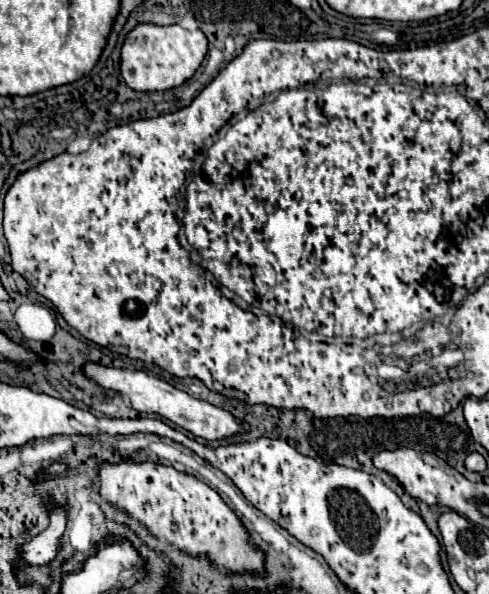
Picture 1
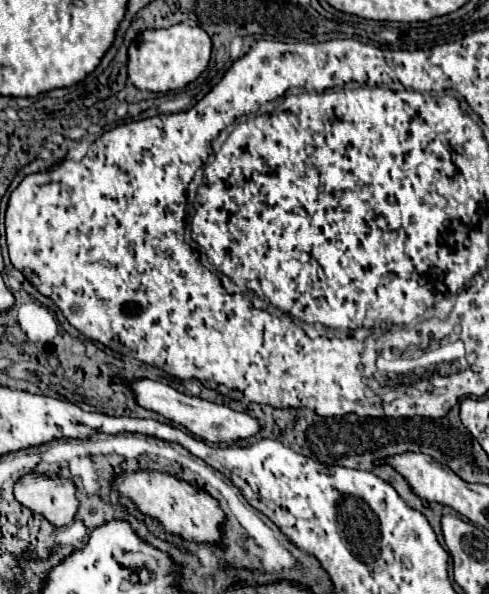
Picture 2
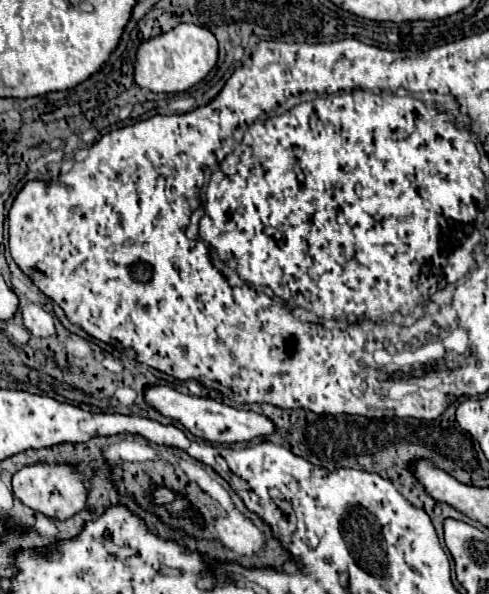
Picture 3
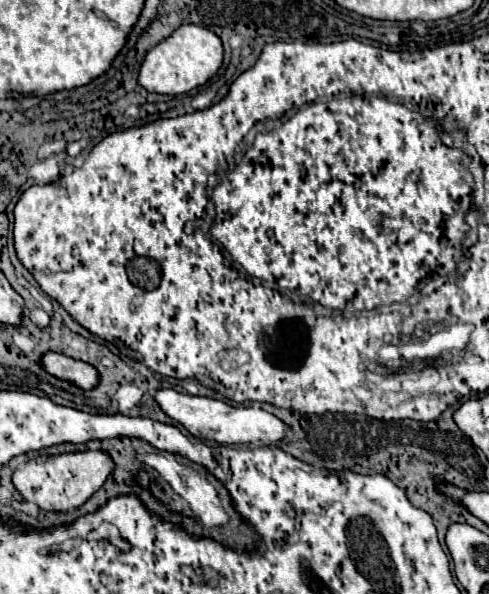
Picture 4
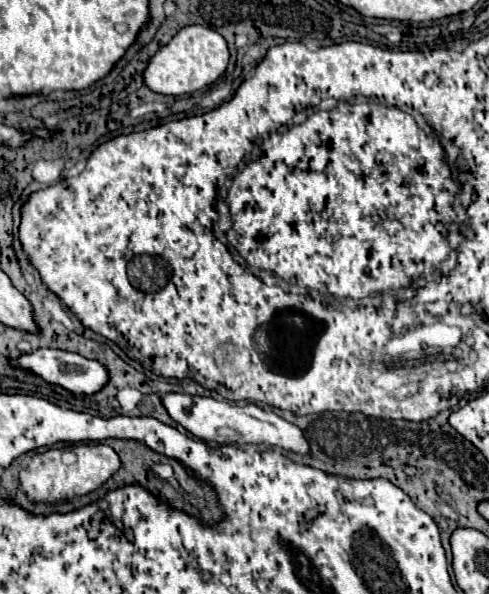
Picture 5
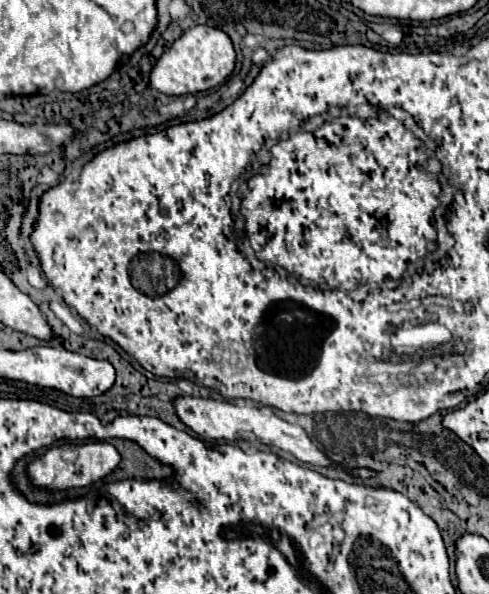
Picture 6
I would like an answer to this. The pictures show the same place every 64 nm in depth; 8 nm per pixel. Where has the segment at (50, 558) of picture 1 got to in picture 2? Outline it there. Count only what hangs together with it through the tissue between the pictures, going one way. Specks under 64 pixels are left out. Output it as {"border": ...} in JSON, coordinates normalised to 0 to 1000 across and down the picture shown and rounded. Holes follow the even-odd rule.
{"border":[[[53,798],[29,818],[29,835],[49,852],[82,862],[110,889],[143,882],[160,859],[155,818],[143,808]]]}

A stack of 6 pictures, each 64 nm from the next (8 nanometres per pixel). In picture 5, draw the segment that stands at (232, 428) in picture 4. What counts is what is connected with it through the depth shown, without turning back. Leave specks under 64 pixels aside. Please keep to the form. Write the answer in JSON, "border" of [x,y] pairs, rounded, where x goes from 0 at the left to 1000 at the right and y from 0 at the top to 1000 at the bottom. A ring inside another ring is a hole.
{"border":[[[335,663],[327,667],[335,687],[344,690],[348,704],[372,714],[384,727],[393,727],[409,741],[438,741],[446,747],[552,747],[573,751],[581,758],[597,758],[609,764],[630,764],[630,744],[613,721],[585,710],[581,704],[564,700],[552,690],[540,690],[524,680],[479,680],[479,677],[450,677],[438,670],[389,667],[389,663]]]}

